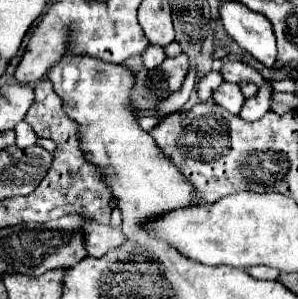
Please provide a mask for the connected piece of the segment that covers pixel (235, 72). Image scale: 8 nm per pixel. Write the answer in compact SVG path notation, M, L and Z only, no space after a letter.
M225 61L219 73L229 83L239 83L239 81L251 81L255 85L263 83L263 77L253 67L245 65L241 61Z

